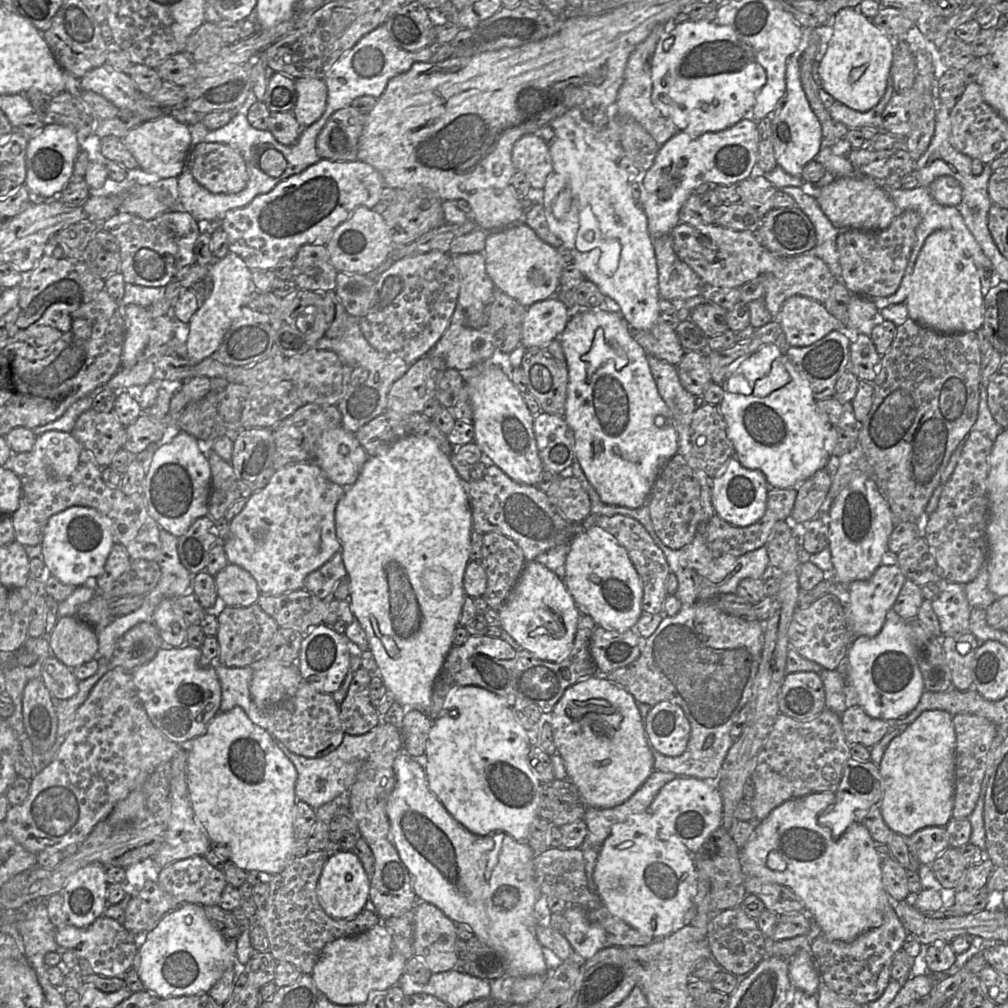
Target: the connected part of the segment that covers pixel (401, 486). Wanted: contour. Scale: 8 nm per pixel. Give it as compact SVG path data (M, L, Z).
M407 436L392 443L382 454L369 457L354 484L346 488L335 511L336 534L341 543L341 553L350 581L349 603L354 617L360 622L369 642L369 649L378 665L378 675L395 700L406 709L429 710L435 679L453 647L453 636L461 614L464 596L463 577L470 561L469 545L472 532L471 505L466 484L457 474L449 456L444 454L437 443L426 436Z

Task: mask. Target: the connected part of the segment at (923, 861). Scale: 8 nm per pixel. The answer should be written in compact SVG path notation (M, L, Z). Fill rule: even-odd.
M926 827L910 837L904 837L910 852L921 865L930 865L942 852L949 848L945 827Z

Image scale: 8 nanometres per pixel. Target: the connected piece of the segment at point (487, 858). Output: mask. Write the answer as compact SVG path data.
M401 752L397 755L393 763L393 769L395 772L396 783L390 793L386 813L390 822L391 836L395 848L399 854L400 859L407 867L414 892L419 901L424 901L438 907L447 917L449 917L454 923L468 924L475 936L480 939L487 946L491 947L499 955L507 974L511 977L529 977L529 976L545 976L549 972L549 968L545 961L543 947L537 940L534 934L534 928L540 920L538 912L538 901L541 897L540 891L537 887L535 880L534 858L535 854L533 849L527 842L518 842L510 835L498 832L490 836L478 836L469 832L460 823L458 823L444 808L437 796L429 787L428 779L425 769L422 766L420 759L415 759L408 755L406 752Z

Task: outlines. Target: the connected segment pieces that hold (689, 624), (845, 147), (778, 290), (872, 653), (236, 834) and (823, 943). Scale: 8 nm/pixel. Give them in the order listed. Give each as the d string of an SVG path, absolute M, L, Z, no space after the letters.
M648 356L648 363L658 392L672 414L678 435L678 454L685 458L700 484L701 519L693 540L681 549L667 547L654 530L648 503L635 509L605 504L576 459L571 465L571 475L580 481L587 492L591 514L621 514L639 521L663 551L670 572L677 577L678 589L674 595L680 600L681 609L674 616L664 617L653 634L643 640L640 656L627 666L629 682L625 689L636 702L650 706L662 701L673 702L682 708L689 721L689 740L680 756L664 756L650 748L654 770L673 773L678 777L716 780L734 742L730 730L750 698L759 669L765 622L729 615L718 609L711 600L718 595L735 594L739 583L745 578L761 578L770 562L765 546L741 556L715 554L708 548L706 529L716 513L712 504L712 479L698 466L693 455L690 426L697 408L696 396L682 386L676 366L654 356Z
M823 138L820 151L814 161L823 165L835 178L859 177L860 173L848 159L848 151L851 148L846 139L835 141L834 146L827 146L827 141Z
M679 223L670 232L672 247L708 288L739 288L745 283L765 276L765 305L772 319L791 296L801 295L824 303L831 288L839 280L828 266L813 253L774 255L757 240L755 233L736 231L716 224L692 226Z
M890 611L881 631L875 637L856 637L849 646L846 656L846 680L856 691L858 705L872 718L897 720L915 709L924 692L924 682L912 645L907 621Z
M235 706L227 712L219 712L209 722L205 731L200 736L195 737L189 743L179 745L182 749L188 751L186 764L187 788L195 817L209 839L210 850L214 851L227 862L232 862L245 872L258 871L273 876L283 871L294 858L293 849L296 839L293 832L293 810L297 802L297 797L295 795L297 770L283 751L278 747L271 734L267 730L254 724L240 706Z
M892 906L886 907L882 925L867 930L854 940L830 940L818 935L810 944L810 953L820 980L832 991L860 1005L878 999L889 984L894 954L902 948L908 931Z

